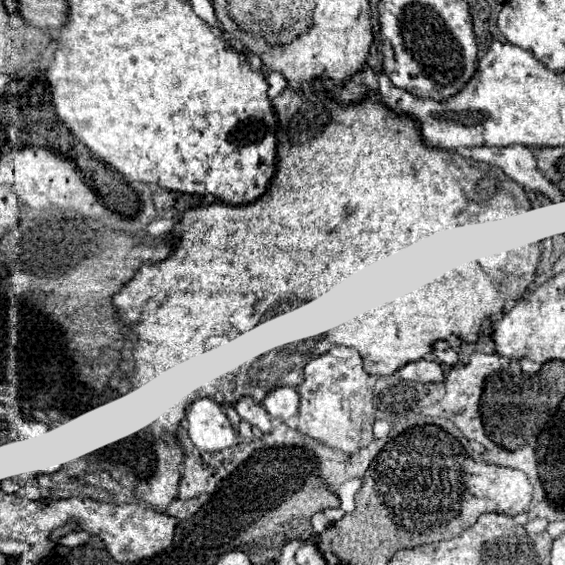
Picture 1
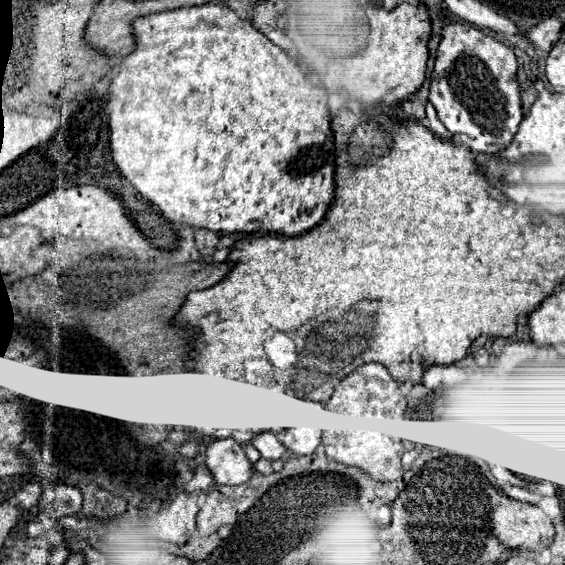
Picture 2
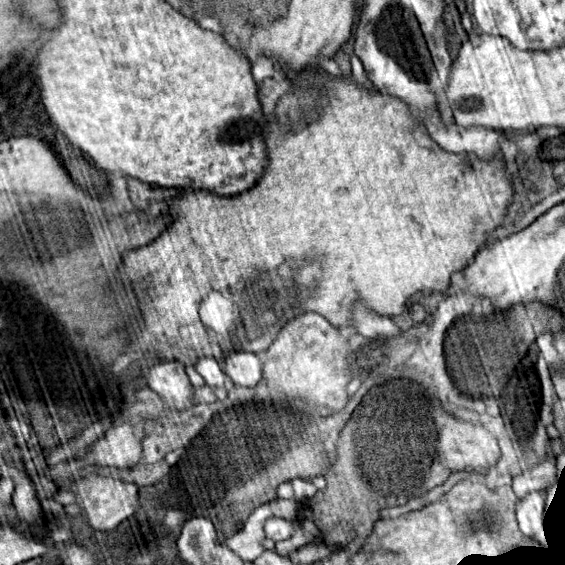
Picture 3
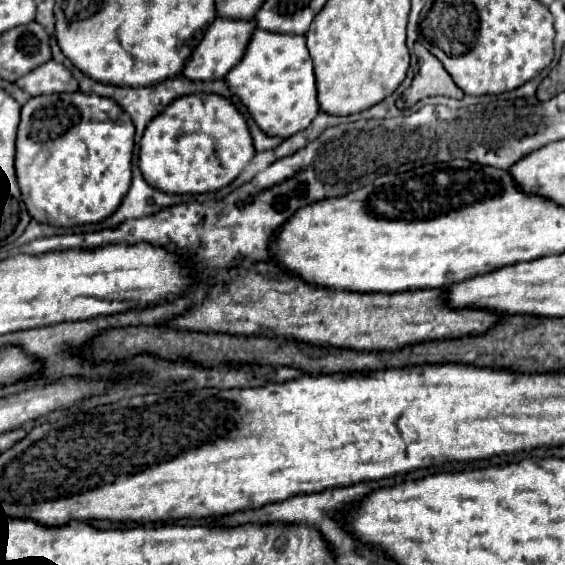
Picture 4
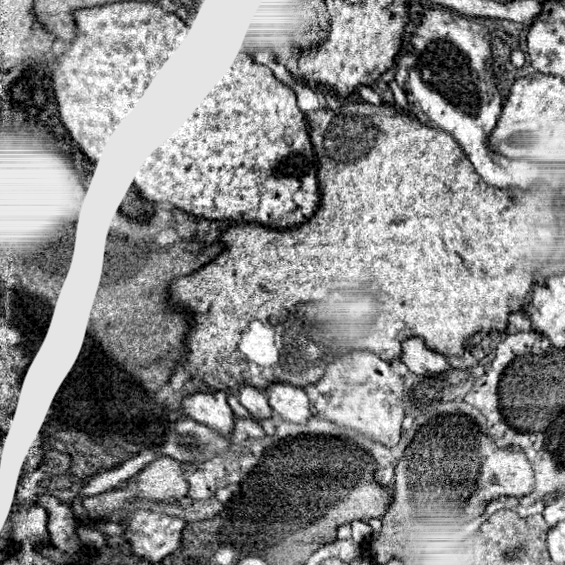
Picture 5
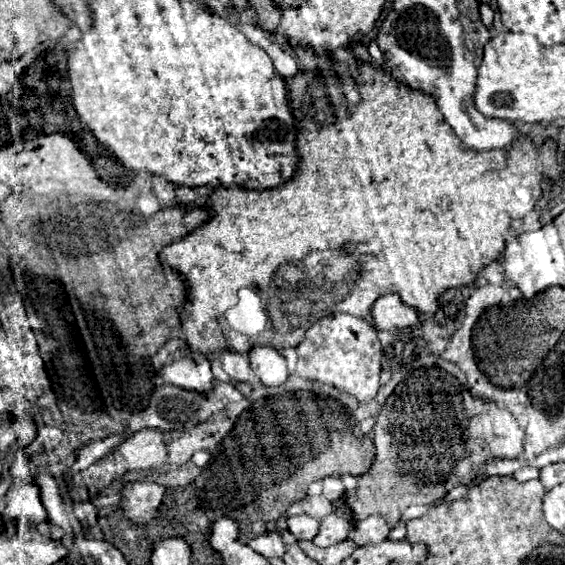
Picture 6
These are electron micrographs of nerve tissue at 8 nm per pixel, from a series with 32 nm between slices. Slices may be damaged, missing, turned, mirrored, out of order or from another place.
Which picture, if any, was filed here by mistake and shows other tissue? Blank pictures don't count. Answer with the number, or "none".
4

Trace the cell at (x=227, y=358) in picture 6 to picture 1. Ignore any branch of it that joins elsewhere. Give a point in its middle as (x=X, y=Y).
(x=249, y=411)

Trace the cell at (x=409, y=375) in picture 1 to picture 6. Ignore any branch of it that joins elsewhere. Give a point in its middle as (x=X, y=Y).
(x=391, y=313)

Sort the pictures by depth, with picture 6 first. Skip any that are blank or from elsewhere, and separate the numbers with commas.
6, 5, 3, 2, 1

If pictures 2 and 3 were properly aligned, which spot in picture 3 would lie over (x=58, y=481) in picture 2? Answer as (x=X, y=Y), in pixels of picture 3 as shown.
(x=4, y=413)

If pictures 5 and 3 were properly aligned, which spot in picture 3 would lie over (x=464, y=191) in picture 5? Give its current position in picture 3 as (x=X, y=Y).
(x=419, y=157)

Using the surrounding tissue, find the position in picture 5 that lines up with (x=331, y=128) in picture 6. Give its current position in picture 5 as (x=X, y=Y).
(x=354, y=165)

